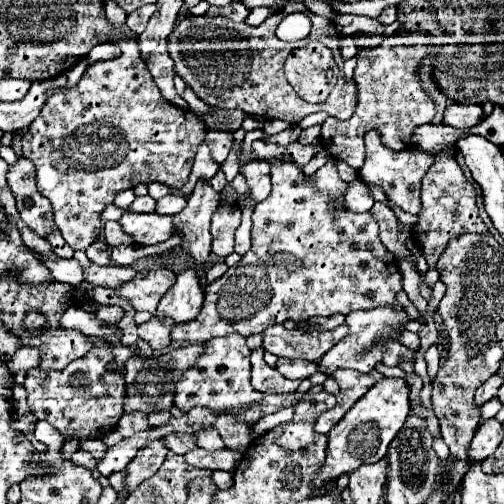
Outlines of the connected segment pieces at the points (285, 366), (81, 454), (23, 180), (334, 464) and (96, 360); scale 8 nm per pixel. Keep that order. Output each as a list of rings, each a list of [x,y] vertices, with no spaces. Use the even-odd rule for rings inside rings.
[[[278,359],[276,369],[286,379],[306,379],[318,371],[318,363],[304,361],[304,359]]]
[[[77,451],[75,452],[71,460],[74,464],[85,467],[86,469],[93,471],[97,469],[97,462],[92,457],[92,455],[87,451]]]
[[[20,157],[8,167],[8,185],[16,197],[16,207],[22,221],[40,237],[46,237],[56,229],[50,201],[38,193],[34,165],[26,157]]]
[[[382,377],[364,397],[360,397],[354,407],[340,419],[338,425],[328,433],[326,463],[322,465],[316,487],[322,487],[324,481],[336,479],[342,473],[352,473],[364,463],[376,463],[388,453],[392,437],[404,427],[406,417],[410,415],[410,387],[404,379]]]
[[[102,345],[94,347],[86,357],[68,363],[62,371],[30,369],[24,379],[30,411],[36,415],[36,419],[48,421],[66,439],[100,437],[116,429],[116,423],[122,415],[122,403],[126,397],[126,383],[122,371],[108,369],[110,363],[114,363],[114,357],[110,349]],[[102,401],[104,409],[98,407],[98,403]]]

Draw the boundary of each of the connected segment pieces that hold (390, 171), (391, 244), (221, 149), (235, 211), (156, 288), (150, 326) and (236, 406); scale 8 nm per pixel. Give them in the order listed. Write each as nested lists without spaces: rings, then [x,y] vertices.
[[[376,129],[364,135],[364,145],[366,145],[366,159],[364,159],[364,165],[358,169],[360,179],[366,181],[368,185],[382,187],[394,205],[398,205],[402,211],[412,215],[420,213],[420,183],[422,183],[422,177],[428,173],[428,169],[434,165],[436,157],[444,153],[450,153],[450,155],[456,153],[454,145],[444,147],[440,153],[428,153],[418,147],[406,147],[402,151],[394,151],[382,143],[382,137],[380,133],[376,133]]]
[[[374,203],[372,215],[380,225],[380,241],[394,253],[396,259],[408,259],[410,251],[404,245],[408,235],[398,231],[398,219],[396,219],[394,211],[384,203]]]
[[[209,130],[204,139],[212,151],[212,159],[216,163],[224,163],[224,159],[228,157],[233,145],[233,134],[229,131]]]
[[[236,205],[218,207],[212,217],[212,253],[218,257],[228,257],[234,253],[234,231],[240,225],[240,209]]]
[[[154,267],[148,269],[148,277],[140,277],[140,273],[136,273],[134,279],[118,285],[114,293],[122,299],[128,299],[136,311],[148,311],[154,315],[158,301],[174,285],[174,281],[176,275],[170,269]]]
[[[154,315],[150,321],[138,325],[138,335],[140,339],[148,341],[152,345],[152,349],[164,349],[170,345],[170,327],[174,325],[174,321],[168,321]]]
[[[232,333],[228,337],[216,337],[208,341],[206,351],[196,361],[192,369],[184,373],[184,377],[176,383],[176,399],[174,405],[182,411],[190,411],[192,407],[208,407],[216,415],[218,413],[234,413],[248,409],[256,401],[264,399],[266,393],[252,389],[250,383],[250,349],[246,347],[244,337]]]

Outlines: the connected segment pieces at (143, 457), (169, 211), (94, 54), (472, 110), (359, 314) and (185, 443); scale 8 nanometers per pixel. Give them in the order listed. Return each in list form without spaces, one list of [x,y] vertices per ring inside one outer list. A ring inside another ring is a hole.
[[[150,441],[144,449],[140,449],[140,453],[136,453],[136,457],[126,467],[124,491],[120,495],[126,499],[130,493],[134,493],[138,489],[138,485],[144,479],[150,479],[164,463],[166,453],[168,453],[168,449],[162,441]]]
[[[172,193],[172,195],[166,195],[166,197],[160,197],[156,201],[156,213],[166,213],[166,215],[176,215],[184,209],[186,205],[186,197],[184,195],[178,195],[178,193]]]
[[[100,43],[92,47],[92,51],[86,55],[86,65],[94,65],[96,61],[106,61],[106,59],[116,59],[120,55],[120,49],[114,47],[114,43]]]
[[[454,103],[445,109],[442,123],[459,129],[471,128],[482,121],[482,113],[484,111],[480,105]]]
[[[384,305],[378,309],[368,309],[368,311],[356,311],[356,313],[348,313],[346,315],[346,323],[350,327],[350,333],[344,337],[344,341],[340,341],[338,345],[334,345],[334,349],[330,349],[322,359],[320,359],[320,369],[330,375],[332,371],[344,367],[344,369],[356,369],[360,373],[368,373],[370,369],[374,369],[382,357],[384,357],[384,341],[394,341],[396,337],[400,337],[400,333],[404,331],[404,325],[412,321],[406,313],[406,309],[396,311],[392,305]]]
[[[172,433],[172,437],[164,437],[162,441],[168,445],[168,449],[174,449],[174,453],[178,453],[178,455],[184,455],[184,453],[196,449],[194,439],[186,433]]]

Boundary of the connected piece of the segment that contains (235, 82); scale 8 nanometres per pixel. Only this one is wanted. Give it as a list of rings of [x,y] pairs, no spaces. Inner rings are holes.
[[[188,15],[174,27],[172,35],[168,37],[168,53],[172,61],[176,61],[174,71],[186,81],[186,85],[192,87],[202,101],[218,109],[242,109],[248,115],[282,119],[288,123],[298,123],[300,119],[316,111],[326,111],[336,119],[352,117],[358,101],[358,91],[352,79],[346,81],[346,85],[343,81],[344,60],[338,48],[332,50],[340,70],[335,88],[324,102],[312,105],[300,99],[284,77],[284,49],[244,51],[244,43],[248,43],[248,39],[244,39],[244,27],[242,31],[238,31],[238,25],[234,25],[234,21],[226,17]],[[214,47],[218,47],[218,51]]]

